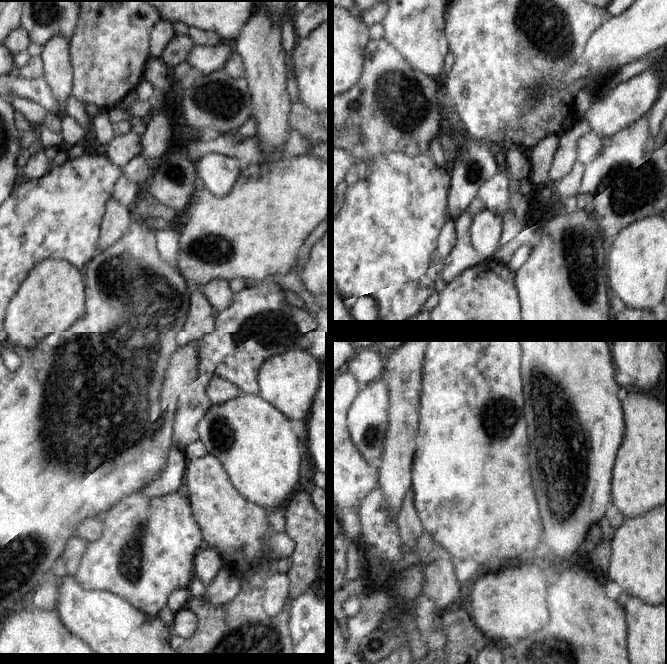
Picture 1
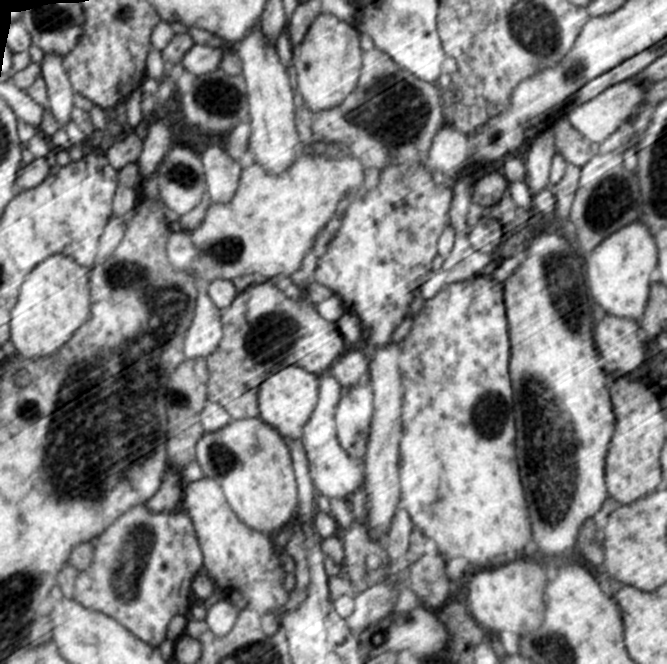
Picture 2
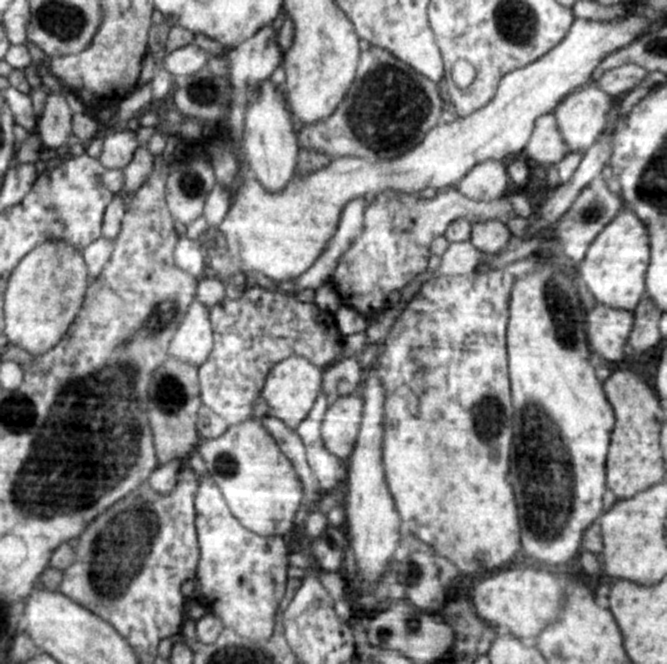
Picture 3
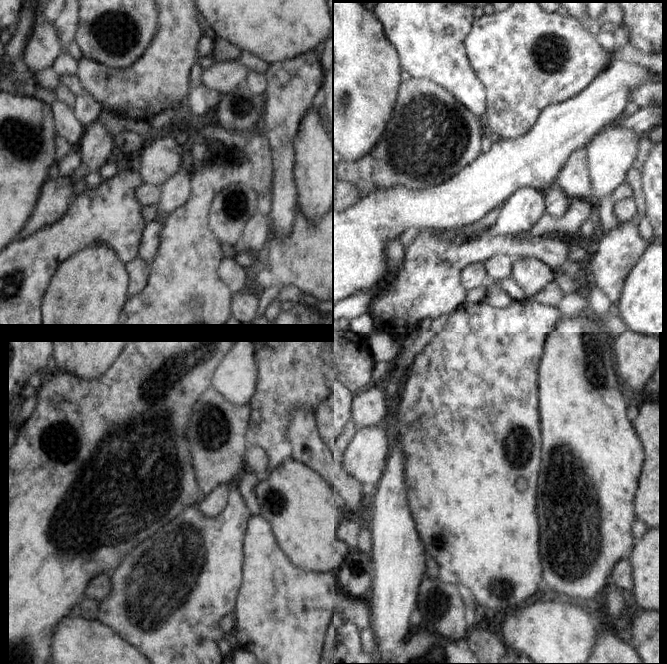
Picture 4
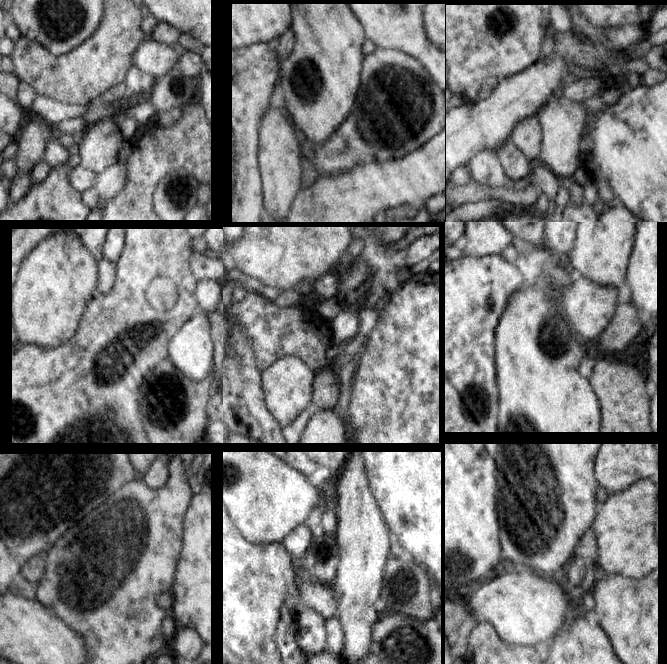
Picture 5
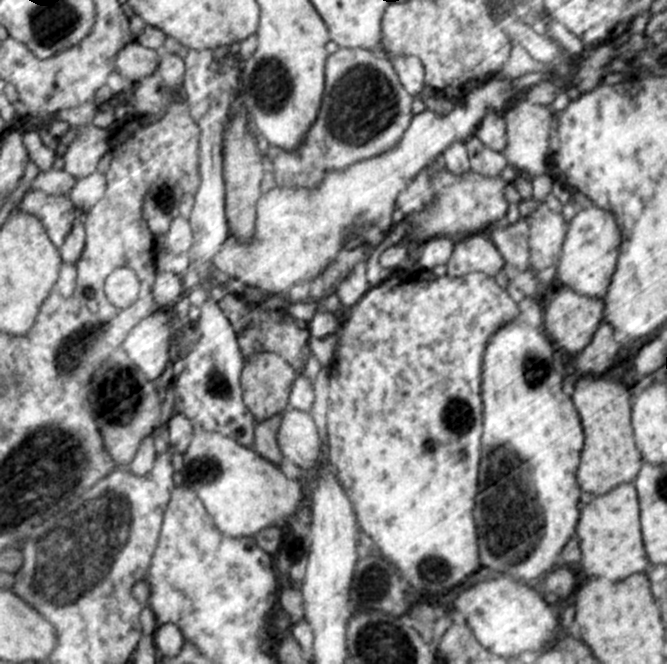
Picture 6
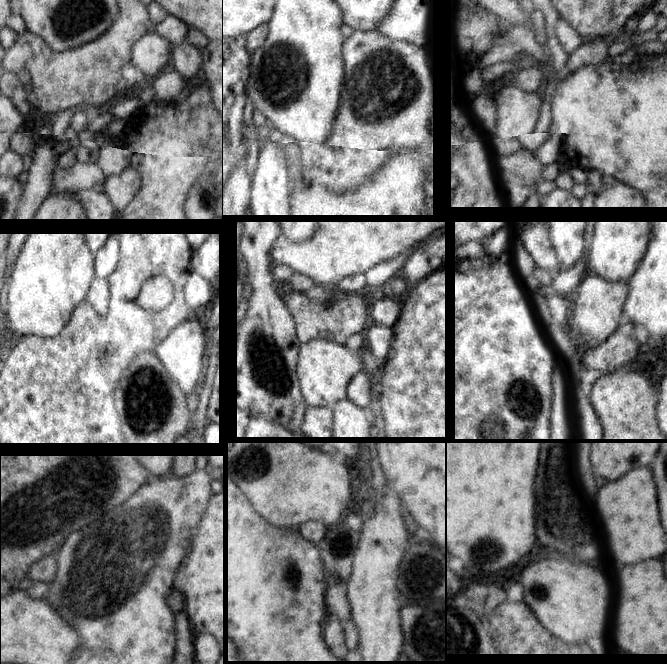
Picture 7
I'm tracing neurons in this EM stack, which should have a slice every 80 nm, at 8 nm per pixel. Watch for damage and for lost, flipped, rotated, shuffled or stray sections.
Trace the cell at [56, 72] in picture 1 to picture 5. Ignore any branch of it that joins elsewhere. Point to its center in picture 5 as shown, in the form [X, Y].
[35, 135]

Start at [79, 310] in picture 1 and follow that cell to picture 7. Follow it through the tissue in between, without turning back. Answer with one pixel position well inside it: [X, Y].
[53, 275]

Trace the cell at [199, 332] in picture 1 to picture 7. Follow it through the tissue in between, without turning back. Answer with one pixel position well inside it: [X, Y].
[183, 352]

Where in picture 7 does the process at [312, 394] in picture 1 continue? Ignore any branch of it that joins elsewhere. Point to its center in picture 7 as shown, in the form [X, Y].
[326, 368]

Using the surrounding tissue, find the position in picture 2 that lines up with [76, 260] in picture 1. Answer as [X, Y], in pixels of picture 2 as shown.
[84, 263]

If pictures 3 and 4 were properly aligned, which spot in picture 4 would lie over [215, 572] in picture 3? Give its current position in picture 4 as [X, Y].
[259, 606]

